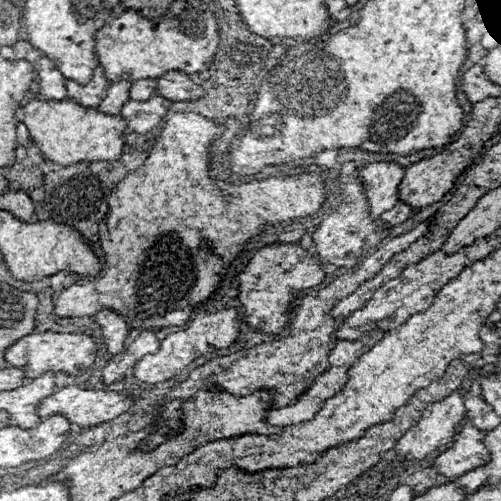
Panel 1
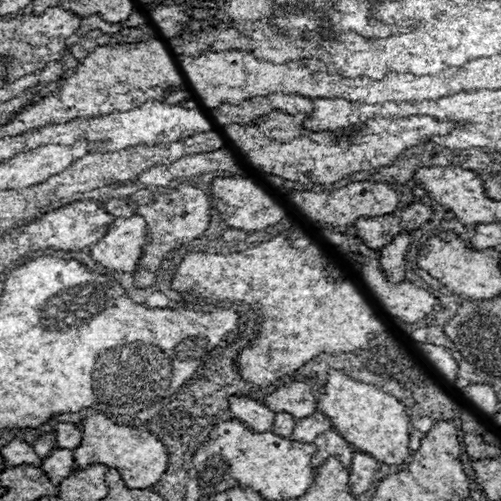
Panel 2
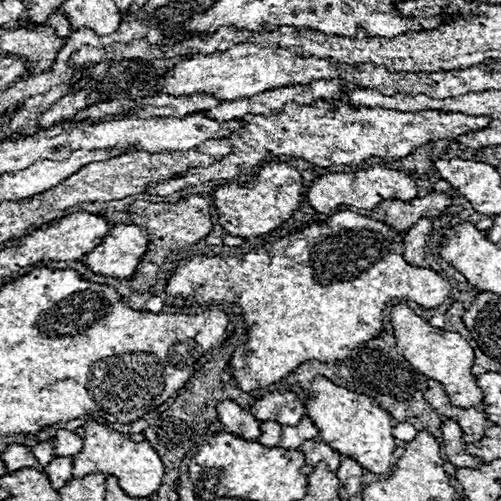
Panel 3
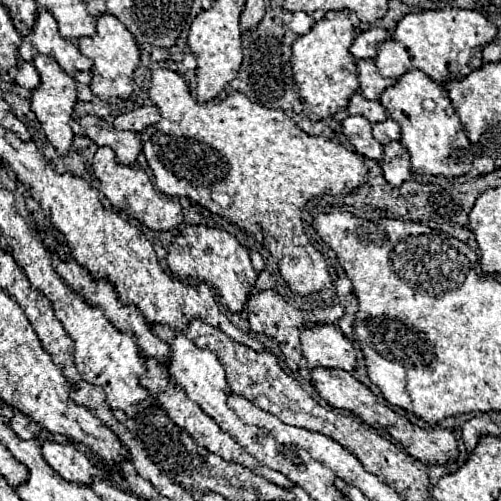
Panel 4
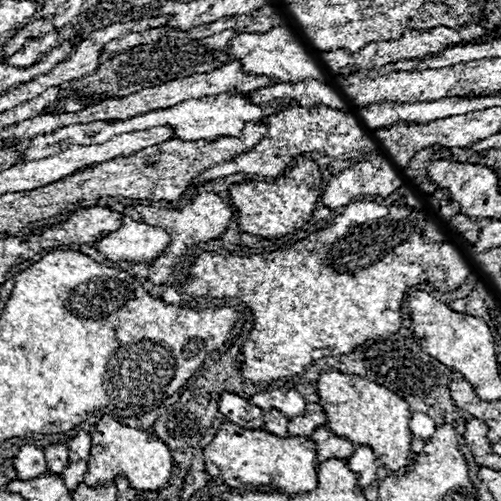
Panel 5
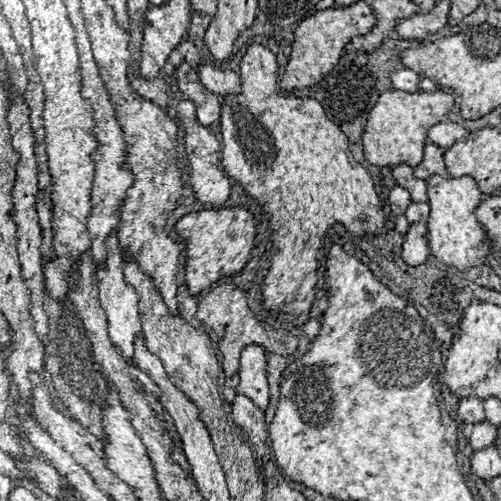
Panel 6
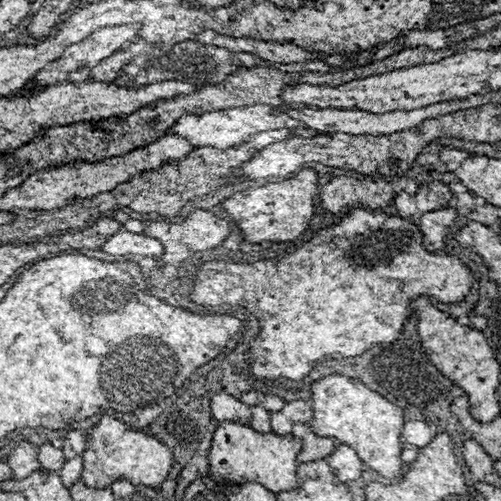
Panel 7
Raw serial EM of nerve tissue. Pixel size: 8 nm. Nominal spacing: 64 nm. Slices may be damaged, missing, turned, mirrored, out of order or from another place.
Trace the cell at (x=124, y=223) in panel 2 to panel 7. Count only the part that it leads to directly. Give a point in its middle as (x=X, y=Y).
(x=123, y=244)

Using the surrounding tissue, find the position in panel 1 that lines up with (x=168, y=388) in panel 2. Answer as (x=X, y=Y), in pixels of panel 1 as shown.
(x=267, y=83)

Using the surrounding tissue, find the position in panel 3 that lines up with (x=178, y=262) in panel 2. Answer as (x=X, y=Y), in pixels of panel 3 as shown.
(x=170, y=265)

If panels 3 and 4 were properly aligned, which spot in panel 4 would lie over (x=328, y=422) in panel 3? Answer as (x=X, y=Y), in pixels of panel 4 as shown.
(x=342, y=89)

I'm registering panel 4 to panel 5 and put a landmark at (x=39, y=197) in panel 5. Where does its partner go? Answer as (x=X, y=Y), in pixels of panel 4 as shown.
(x=342, y=433)

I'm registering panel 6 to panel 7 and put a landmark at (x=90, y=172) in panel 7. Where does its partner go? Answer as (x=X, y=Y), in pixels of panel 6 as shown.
(x=198, y=436)

